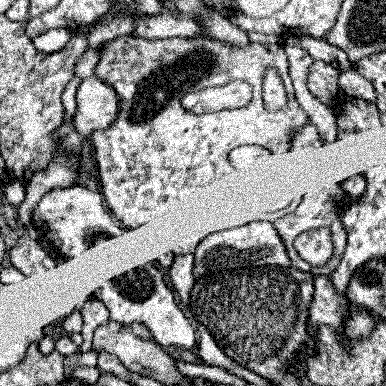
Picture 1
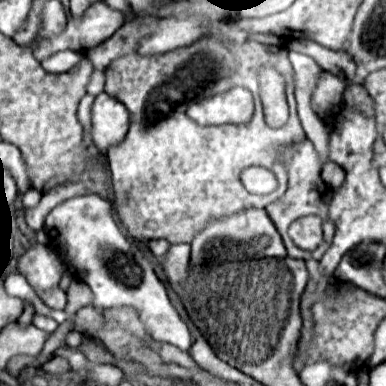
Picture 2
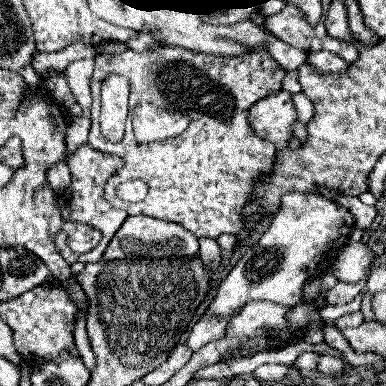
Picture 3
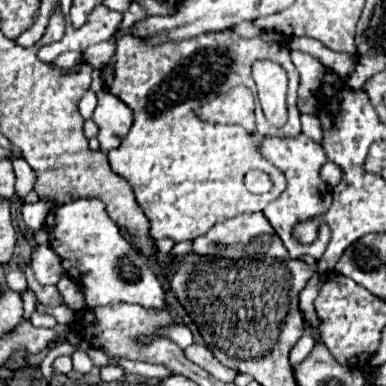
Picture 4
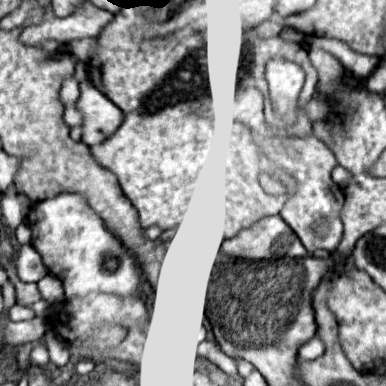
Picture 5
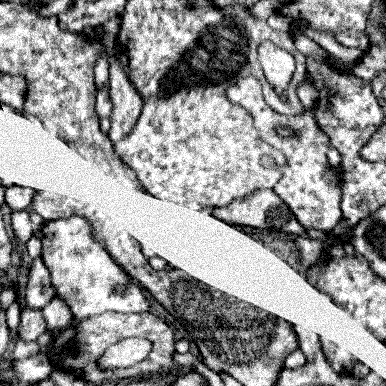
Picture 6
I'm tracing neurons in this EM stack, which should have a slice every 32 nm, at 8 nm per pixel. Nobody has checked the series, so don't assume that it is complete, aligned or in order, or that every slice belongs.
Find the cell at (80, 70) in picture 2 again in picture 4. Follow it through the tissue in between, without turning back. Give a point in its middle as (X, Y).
(35, 107)

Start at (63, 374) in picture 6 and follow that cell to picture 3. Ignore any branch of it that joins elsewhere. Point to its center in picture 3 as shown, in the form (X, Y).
(306, 362)

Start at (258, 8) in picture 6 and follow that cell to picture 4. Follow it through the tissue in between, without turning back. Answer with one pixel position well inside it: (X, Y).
(247, 30)

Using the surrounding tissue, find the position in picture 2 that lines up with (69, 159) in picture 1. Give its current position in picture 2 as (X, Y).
(87, 171)

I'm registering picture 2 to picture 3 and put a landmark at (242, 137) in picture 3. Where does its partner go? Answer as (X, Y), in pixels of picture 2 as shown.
(134, 143)

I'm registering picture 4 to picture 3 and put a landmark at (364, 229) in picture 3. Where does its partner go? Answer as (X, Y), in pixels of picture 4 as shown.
(34, 232)

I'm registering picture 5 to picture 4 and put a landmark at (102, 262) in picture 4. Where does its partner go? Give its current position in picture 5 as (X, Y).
(84, 256)

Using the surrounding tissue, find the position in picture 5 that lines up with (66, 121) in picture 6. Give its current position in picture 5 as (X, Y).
(28, 131)

